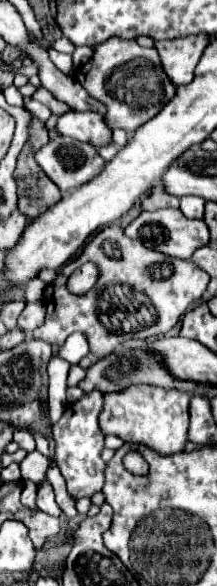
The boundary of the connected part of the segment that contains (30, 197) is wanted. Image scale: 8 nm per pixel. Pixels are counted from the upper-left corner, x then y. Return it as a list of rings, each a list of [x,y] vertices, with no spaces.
[[[34,118],[34,138],[26,144],[22,154],[18,156],[16,178],[18,178],[18,208],[30,220],[54,206],[58,198],[62,198],[58,186],[44,174],[44,170],[34,160],[34,154],[46,146],[48,132],[38,126],[38,118]]]

